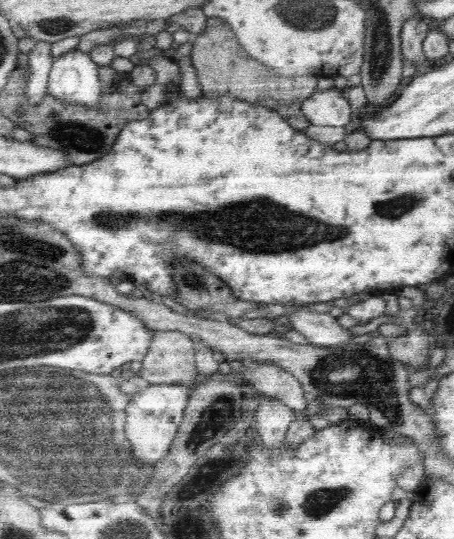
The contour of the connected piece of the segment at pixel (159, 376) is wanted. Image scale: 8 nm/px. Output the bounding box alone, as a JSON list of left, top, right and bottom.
[139,330,201,388]

